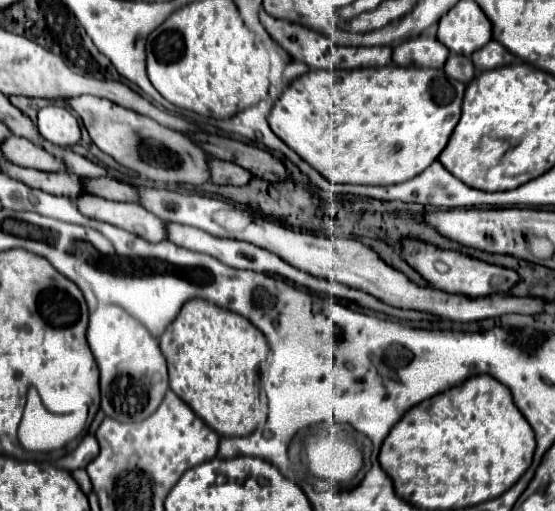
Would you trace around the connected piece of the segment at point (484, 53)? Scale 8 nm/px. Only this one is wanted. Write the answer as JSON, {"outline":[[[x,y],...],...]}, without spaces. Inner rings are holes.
{"outline":[[[494,39],[472,55],[472,63],[474,63],[476,71],[494,69],[494,67],[500,67],[500,65],[506,65],[506,63],[512,63],[512,61],[514,61],[514,57],[508,53],[508,49],[504,49]]]}

